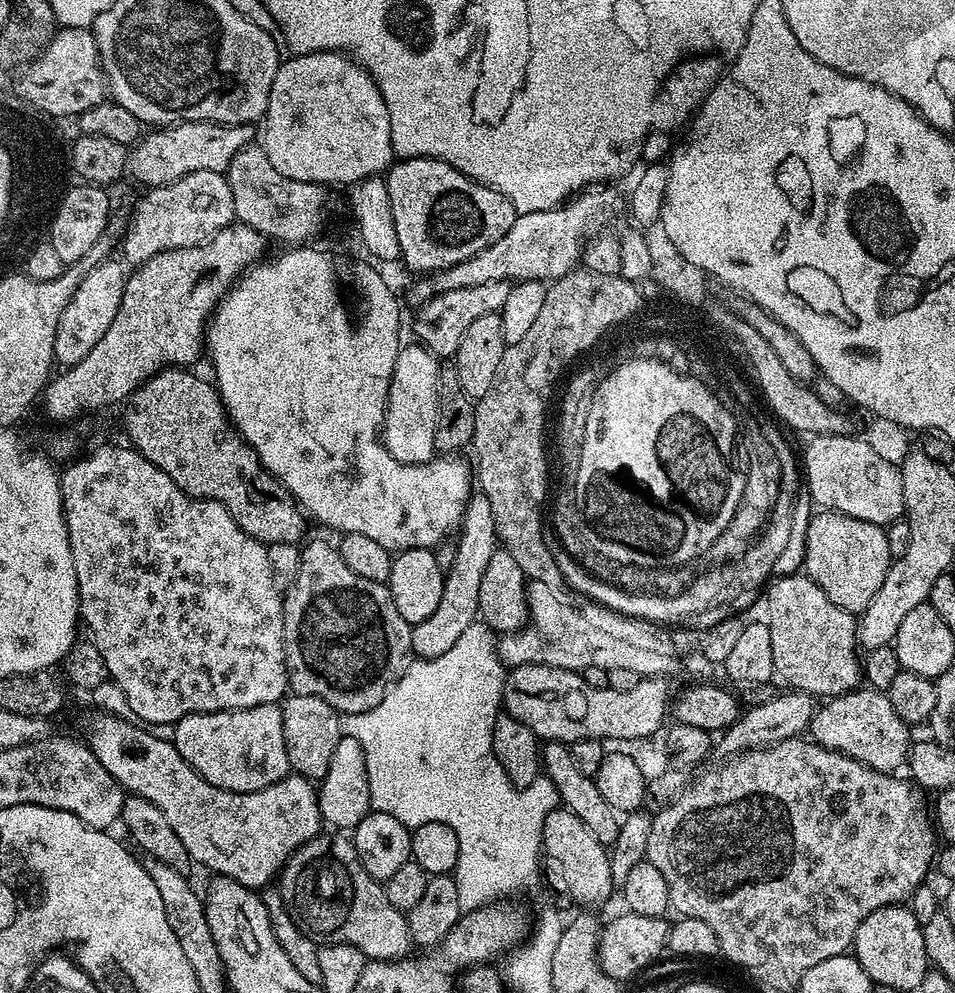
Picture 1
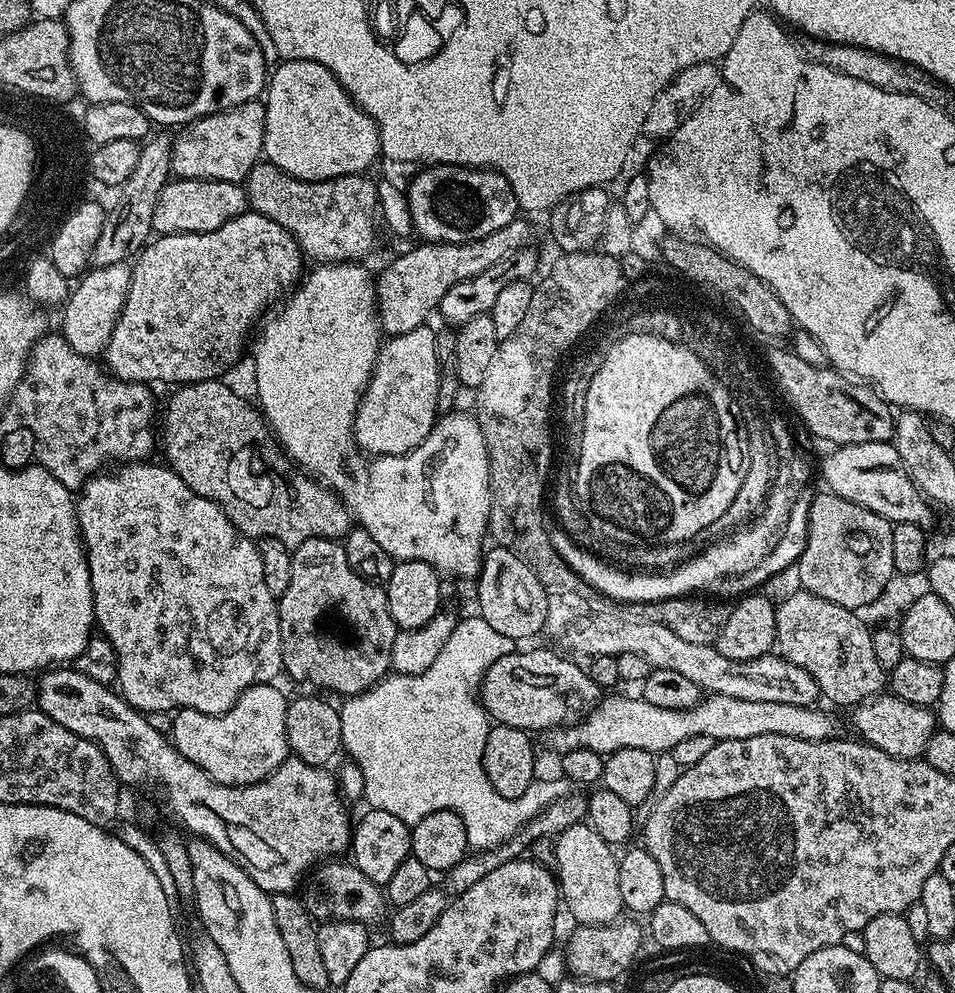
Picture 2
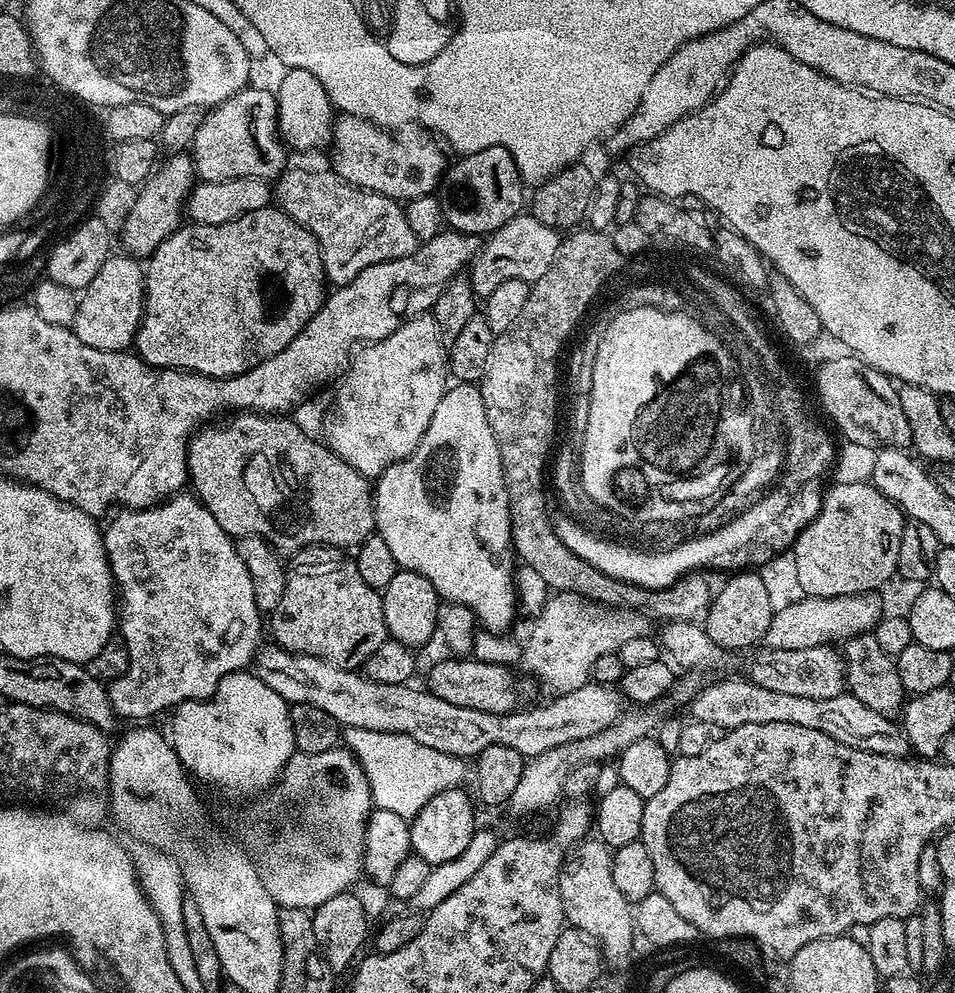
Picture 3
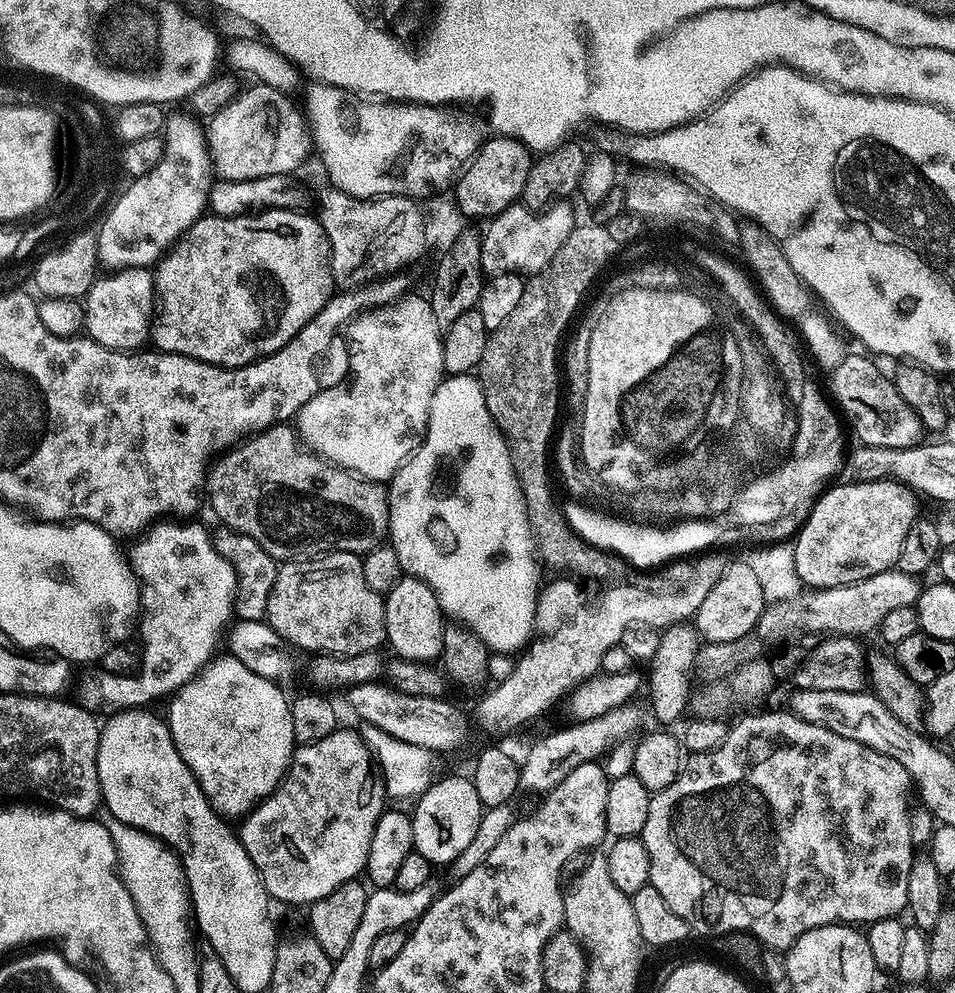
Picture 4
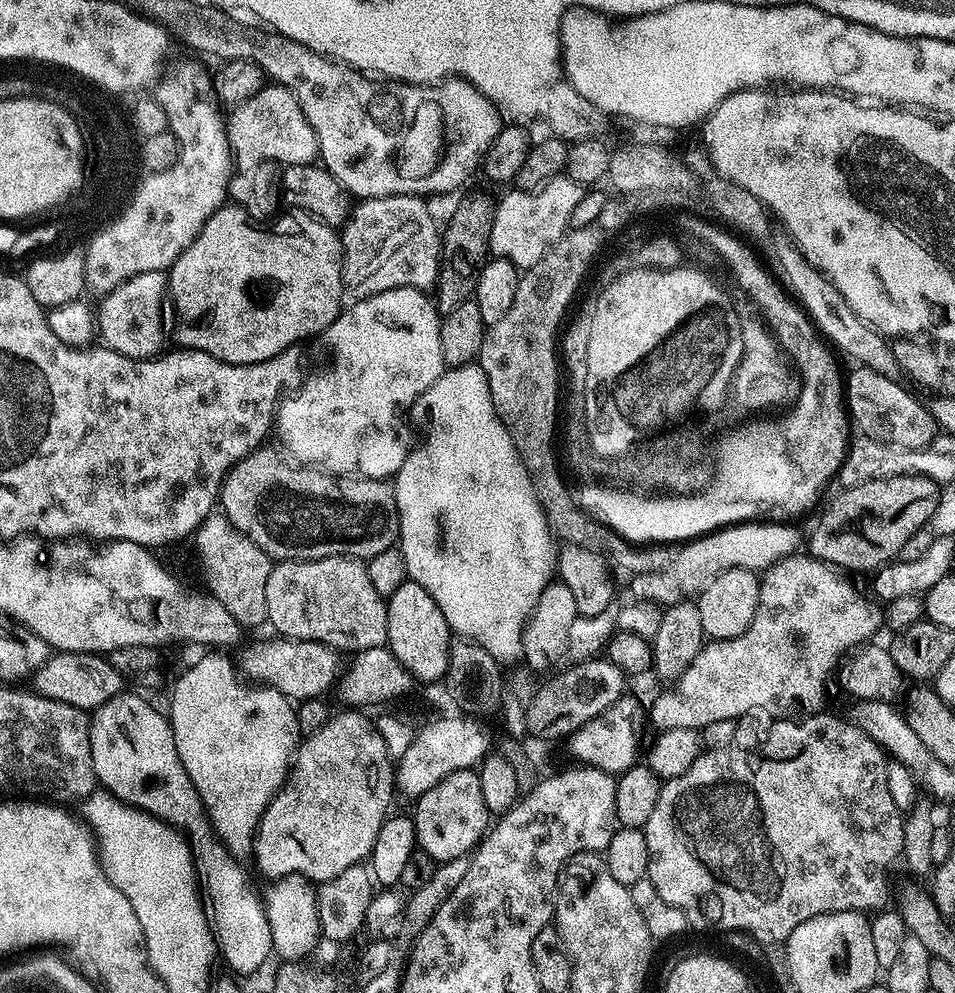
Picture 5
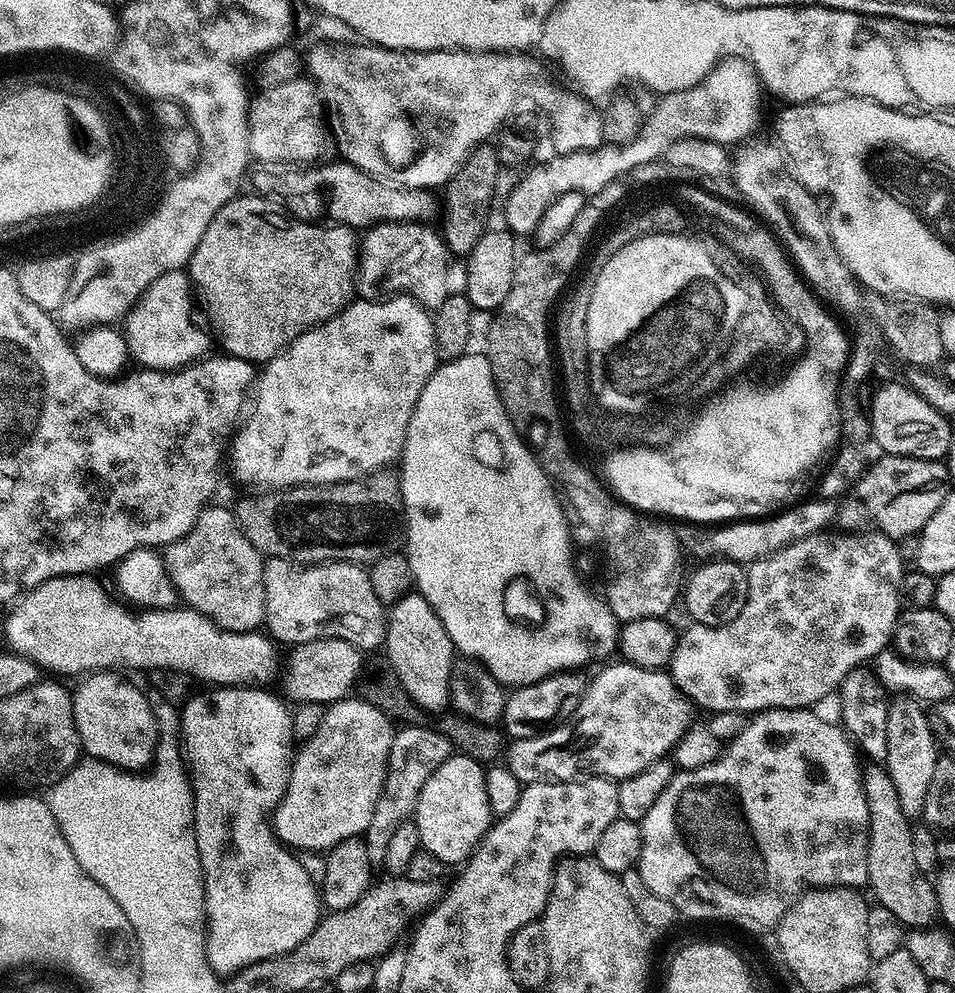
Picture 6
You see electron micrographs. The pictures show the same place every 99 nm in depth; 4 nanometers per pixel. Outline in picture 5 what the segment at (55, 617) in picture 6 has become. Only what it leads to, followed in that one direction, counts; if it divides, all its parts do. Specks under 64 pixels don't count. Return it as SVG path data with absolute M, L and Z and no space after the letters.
M275 638L276 640L260 640L257 644L248 644L240 652L240 664L238 662L238 668L245 677L249 676L249 681L255 682L257 685L263 686L265 688L273 688L282 693L282 695L287 696L289 700L293 702L303 702L305 700L314 700L320 697L323 697L325 694L324 691L327 690L328 686L332 683L335 683L338 671L336 672L336 656L338 656L337 649L330 648L326 644L319 644L313 640L290 640L287 638Z

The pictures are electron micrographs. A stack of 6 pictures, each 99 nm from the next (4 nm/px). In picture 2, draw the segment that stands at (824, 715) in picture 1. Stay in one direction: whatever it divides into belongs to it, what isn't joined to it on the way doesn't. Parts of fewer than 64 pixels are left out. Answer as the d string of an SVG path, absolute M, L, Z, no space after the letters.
M891 694L873 696L871 700L855 705L851 709L855 735L864 743L903 760L921 759L926 742L938 731L937 713L932 708L923 708L914 702L902 702L902 698Z

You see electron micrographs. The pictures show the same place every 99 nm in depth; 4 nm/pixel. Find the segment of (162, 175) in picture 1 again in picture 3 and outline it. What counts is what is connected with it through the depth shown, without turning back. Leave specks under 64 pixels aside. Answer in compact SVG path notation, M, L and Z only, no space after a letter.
M213 108L205 115L202 126L198 126L190 145L197 177L210 182L247 176L279 177L286 168L284 150L286 144L281 139L277 109L273 112L219 112Z

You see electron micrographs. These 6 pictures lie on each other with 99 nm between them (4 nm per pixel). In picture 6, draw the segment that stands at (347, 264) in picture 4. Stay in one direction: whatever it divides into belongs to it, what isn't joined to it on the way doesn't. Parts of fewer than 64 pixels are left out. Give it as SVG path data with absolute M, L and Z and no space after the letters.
M389 220L373 224L358 244L356 292L363 299L378 300L389 294L407 294L429 310L446 302L450 253L441 233L414 220Z

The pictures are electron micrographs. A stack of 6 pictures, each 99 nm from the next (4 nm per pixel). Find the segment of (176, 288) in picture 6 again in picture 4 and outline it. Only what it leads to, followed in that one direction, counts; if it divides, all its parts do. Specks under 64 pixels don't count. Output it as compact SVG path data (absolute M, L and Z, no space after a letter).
M122 268L115 274L104 275L97 279L82 300L82 328L87 339L96 340L102 346L126 353L143 349L149 343L154 323L153 273L148 268Z

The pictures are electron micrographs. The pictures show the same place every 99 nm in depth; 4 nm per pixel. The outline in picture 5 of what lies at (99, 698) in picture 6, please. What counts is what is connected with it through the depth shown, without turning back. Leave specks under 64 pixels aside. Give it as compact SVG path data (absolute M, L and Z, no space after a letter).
M128 690L120 691L117 696L110 698L104 705L95 709L95 711L91 713L90 723L88 725L88 729L90 730L90 754L94 758L94 774L96 775L99 787L111 793L112 796L119 797L124 804L132 804L135 808L140 808L144 812L149 812L151 816L157 816L160 820L167 821L168 824L179 826L181 829L186 830L187 835L194 841L194 855L198 863L199 875L202 877L202 892L206 897L207 907L210 909L210 923L213 932L216 933L216 947L219 955L222 957L222 960L225 960L225 962L233 968L233 970L231 969L233 973L256 972L267 962L268 955L271 957L274 952L272 946L272 935L270 934L270 924L268 922L268 916L264 912L263 899L261 899L258 894L256 896L255 892L250 888L250 884L246 880L245 874L237 866L239 863L235 860L235 857L229 855L227 849L224 848L220 841L213 838L214 833L212 831L212 826L205 822L206 813L202 806L202 802L198 798L198 790L194 790L194 786L186 774L186 766L182 766L182 758L178 758L178 750L174 746L174 730L172 729L171 719L169 719L165 713L163 716L163 714L160 713L150 701L143 700L140 696L135 696L135 694L140 694L137 694L135 691L132 692L128 692Z

